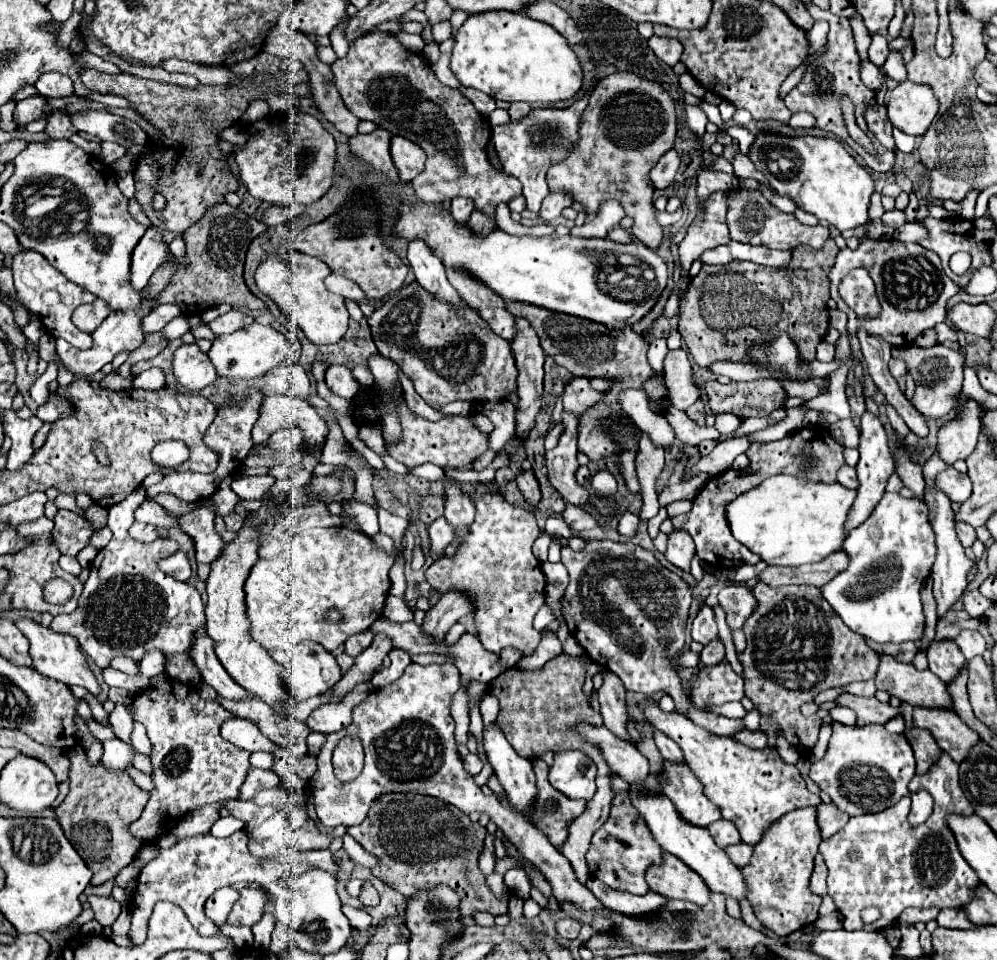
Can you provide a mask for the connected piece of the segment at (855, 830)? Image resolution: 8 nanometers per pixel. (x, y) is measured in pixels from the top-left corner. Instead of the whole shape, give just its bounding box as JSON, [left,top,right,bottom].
[820,752,980,930]

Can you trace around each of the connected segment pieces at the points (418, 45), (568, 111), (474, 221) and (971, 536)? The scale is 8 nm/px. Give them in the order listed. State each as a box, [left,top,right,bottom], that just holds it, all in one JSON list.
[[396,32,424,50],[492,78,598,212],[470,210,492,236],[956,524,976,546]]

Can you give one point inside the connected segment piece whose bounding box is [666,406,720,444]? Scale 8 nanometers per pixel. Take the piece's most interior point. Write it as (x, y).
(688, 432)

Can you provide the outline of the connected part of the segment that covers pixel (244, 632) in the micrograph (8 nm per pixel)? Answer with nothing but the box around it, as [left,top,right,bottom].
[206,522,294,706]

